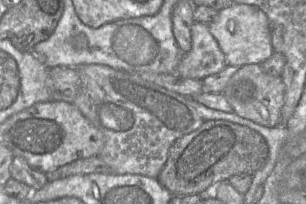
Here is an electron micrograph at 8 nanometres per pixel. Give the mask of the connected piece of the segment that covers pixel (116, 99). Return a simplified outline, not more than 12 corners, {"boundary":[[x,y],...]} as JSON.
{"boundary":[[100,64],[73,104],[111,173],[157,178],[204,123],[188,97]]}

